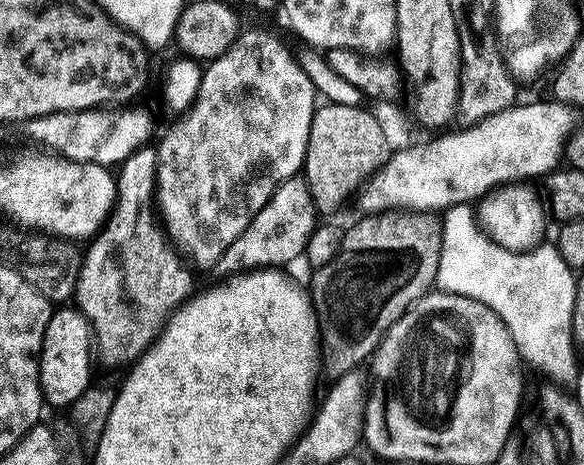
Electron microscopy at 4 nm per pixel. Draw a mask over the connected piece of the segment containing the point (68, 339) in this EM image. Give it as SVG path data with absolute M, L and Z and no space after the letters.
M62 305L51 314L38 364L42 378L42 394L49 406L51 403L54 407L69 408L81 395L91 390L90 378L94 375L94 367L90 364L90 347L92 351L95 343L94 328L81 311L70 305Z

